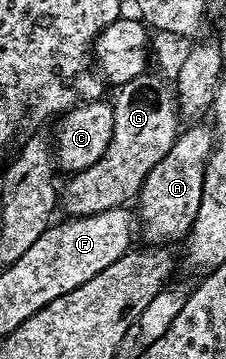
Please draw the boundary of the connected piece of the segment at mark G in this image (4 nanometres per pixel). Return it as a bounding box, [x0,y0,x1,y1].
[62,72,182,218]

